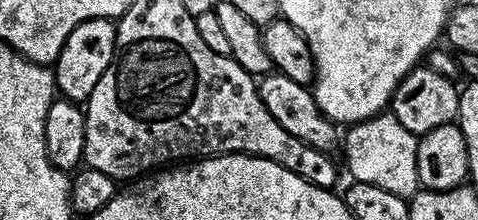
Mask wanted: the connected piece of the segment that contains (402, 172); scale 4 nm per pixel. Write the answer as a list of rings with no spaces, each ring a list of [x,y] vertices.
[[[389,112],[375,114],[369,120],[354,123],[355,130],[355,175],[354,181],[365,184],[377,184],[393,196],[412,199],[421,187],[417,176],[418,137],[409,128],[401,125]]]

